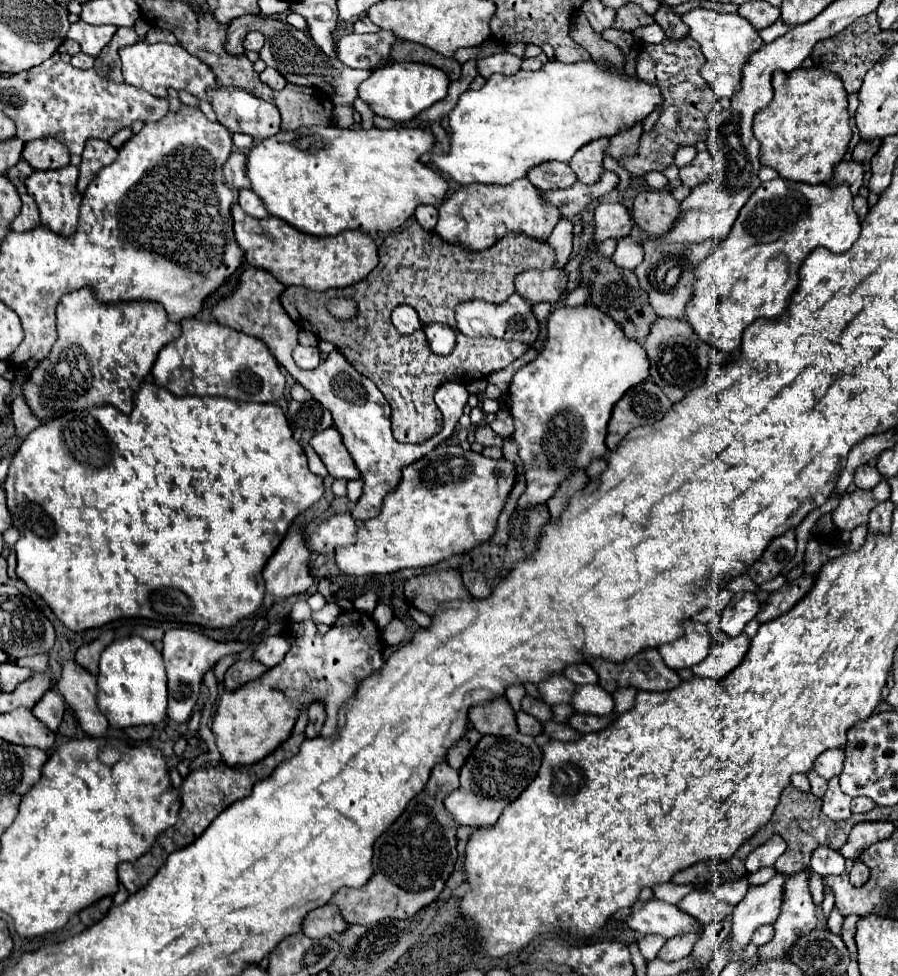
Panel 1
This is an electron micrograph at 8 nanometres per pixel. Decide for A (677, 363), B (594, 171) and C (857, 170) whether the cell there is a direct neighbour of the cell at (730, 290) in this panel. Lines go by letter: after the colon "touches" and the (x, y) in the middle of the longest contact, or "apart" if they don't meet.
A: touches (697, 333)
B: apart
C: touches (840, 184)

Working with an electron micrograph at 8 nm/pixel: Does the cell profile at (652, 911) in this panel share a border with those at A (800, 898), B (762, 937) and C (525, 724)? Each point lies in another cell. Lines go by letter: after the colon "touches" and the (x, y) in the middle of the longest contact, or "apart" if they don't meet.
A: apart
B: apart
C: apart

